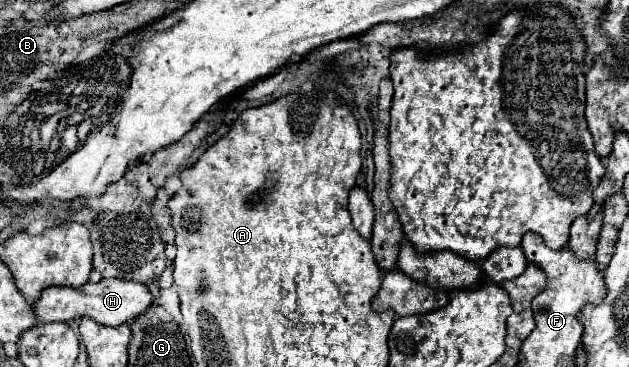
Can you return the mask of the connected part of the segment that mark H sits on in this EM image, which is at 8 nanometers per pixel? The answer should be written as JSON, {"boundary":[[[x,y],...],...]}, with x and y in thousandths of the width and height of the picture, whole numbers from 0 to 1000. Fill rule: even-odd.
{"boundary":[[[161,760],[157,771],[135,771],[132,782],[113,787],[113,782],[75,782],[65,793],[65,809],[52,826],[52,853],[65,880],[84,880],[84,875],[113,875],[116,864],[148,864],[161,886],[192,886],[208,880],[218,858],[224,858],[237,831],[243,826],[243,804],[234,777],[218,766],[199,766],[199,760]]]}

